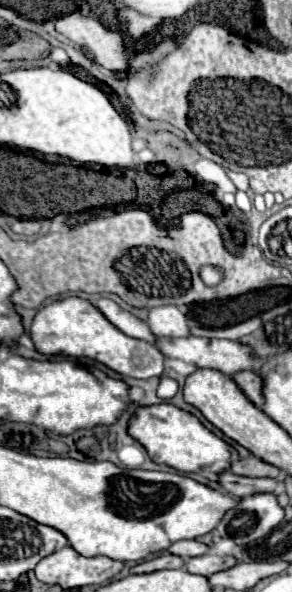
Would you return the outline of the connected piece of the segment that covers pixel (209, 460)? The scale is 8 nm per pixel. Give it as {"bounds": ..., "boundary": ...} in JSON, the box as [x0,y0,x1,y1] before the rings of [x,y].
{"bounds":[128,401,238,475],"boundary":[[[166,401],[158,403],[158,405],[136,409],[136,413],[130,419],[128,431],[136,441],[140,441],[144,445],[144,449],[148,451],[148,455],[154,463],[164,463],[164,465],[184,471],[184,473],[220,475],[230,469],[234,459],[238,459],[238,451],[230,443],[216,437],[192,413],[182,411]]]}

